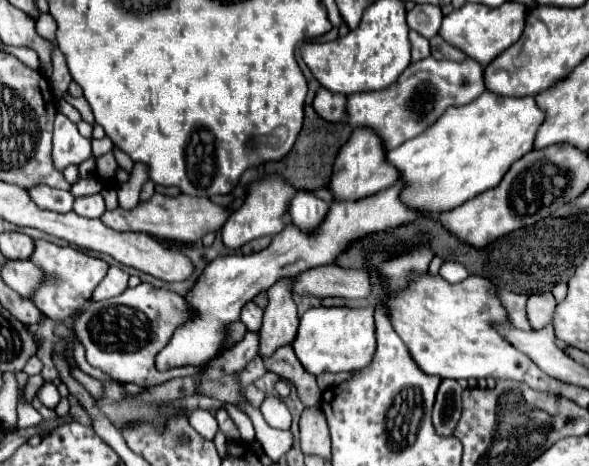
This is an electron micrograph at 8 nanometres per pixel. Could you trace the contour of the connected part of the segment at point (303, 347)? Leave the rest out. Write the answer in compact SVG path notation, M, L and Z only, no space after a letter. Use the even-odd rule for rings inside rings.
M316 307L300 317L300 329L292 343L296 357L304 369L320 375L324 371L360 371L376 353L376 325L374 309L352 309L352 307Z

